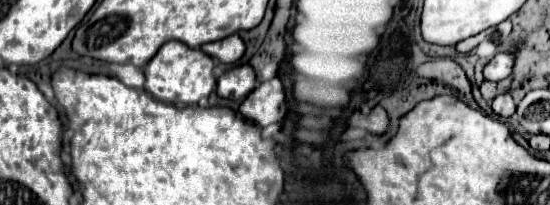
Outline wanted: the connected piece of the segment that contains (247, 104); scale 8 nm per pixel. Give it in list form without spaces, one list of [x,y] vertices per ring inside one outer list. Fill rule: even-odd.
[[[271,78],[255,88],[239,106],[243,118],[255,126],[269,126],[281,122],[287,114],[285,90],[279,78]]]

